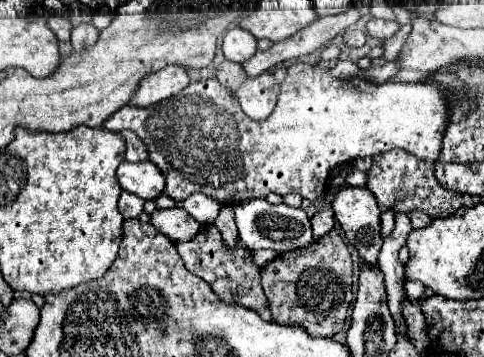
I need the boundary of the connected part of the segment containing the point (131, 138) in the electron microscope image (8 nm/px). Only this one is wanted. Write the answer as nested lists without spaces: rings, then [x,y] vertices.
[[[122,131],[120,133],[126,139],[126,161],[146,161],[148,159],[148,151],[146,145],[138,139],[136,133],[132,131]]]

